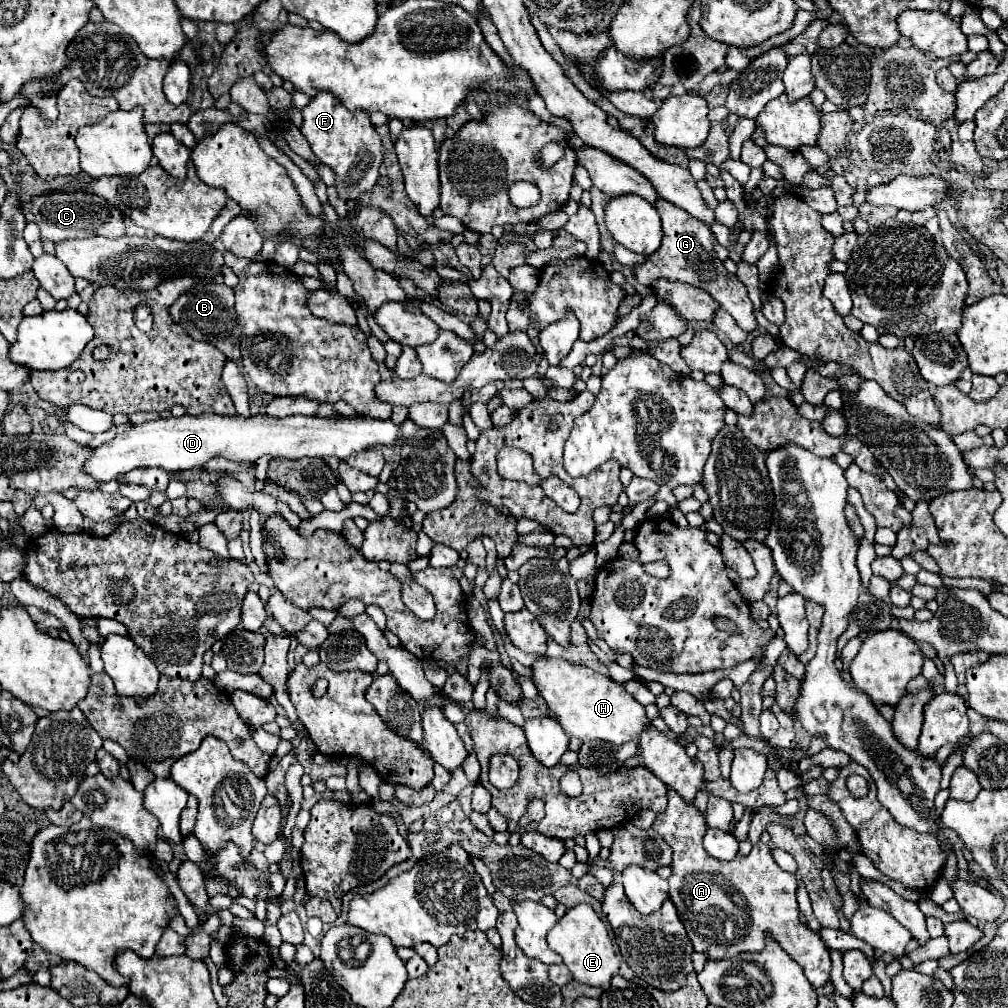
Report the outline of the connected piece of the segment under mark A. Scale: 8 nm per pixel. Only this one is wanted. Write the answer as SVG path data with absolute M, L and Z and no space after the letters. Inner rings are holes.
M669 789L669 803L653 821L653 829L673 849L673 875L669 877L669 899L675 903L679 917L697 953L705 953L713 961L731 959L741 953L757 953L765 947L765 937L777 941L805 971L815 989L829 983L831 955L827 945L807 925L799 921L797 889L799 879L783 871L771 857L771 849L763 843L753 845L747 857L737 855L733 861L717 861L703 849L703 833L707 831L705 815L695 805L685 803ZM753 909L753 935L751 935ZM729 913L729 939L715 939L715 929L709 923L723 925Z

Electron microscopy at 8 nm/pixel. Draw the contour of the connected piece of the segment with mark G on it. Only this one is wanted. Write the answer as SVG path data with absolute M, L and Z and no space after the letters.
M665 199L657 201L655 207L661 215L665 235L663 235L661 247L653 255L649 255L643 265L633 267L637 281L645 287L651 287L653 281L667 279L667 281L681 281L697 289L703 289L737 321L741 329L745 329L745 333L755 331L757 321L753 315L753 303L747 297L747 287L735 275L729 275L727 269L723 267L723 261L717 259L713 251L713 241L711 241L711 229L707 225L701 225L701 221L697 221L695 217L689 217L683 209L675 207L673 203Z

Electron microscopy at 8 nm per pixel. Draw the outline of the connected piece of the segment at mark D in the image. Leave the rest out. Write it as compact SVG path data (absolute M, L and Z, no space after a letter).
M213 413L203 415L183 415L183 417L167 417L155 419L141 425L133 425L127 433L117 435L115 439L95 447L87 461L83 463L83 471L93 477L97 483L117 481L131 469L139 467L161 467L169 473L203 467L213 457L225 457L241 463L255 463L259 457L285 457L285 459L301 459L301 457L327 457L333 455L345 461L349 455L365 451L377 445L393 445L399 439L399 429L391 419L373 419L373 417L357 417L357 419L323 419L323 417L305 417L293 415L275 419L269 415L255 417L223 417Z

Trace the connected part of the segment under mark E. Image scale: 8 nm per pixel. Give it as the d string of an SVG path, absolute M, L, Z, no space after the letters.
M579 903L571 907L557 925L547 933L549 949L553 949L557 955L561 955L563 963L571 971L573 979L585 985L597 985L607 989L611 985L611 977L619 971L619 959L613 951L613 943L609 939L605 923L599 919L599 915L593 911L591 905Z

